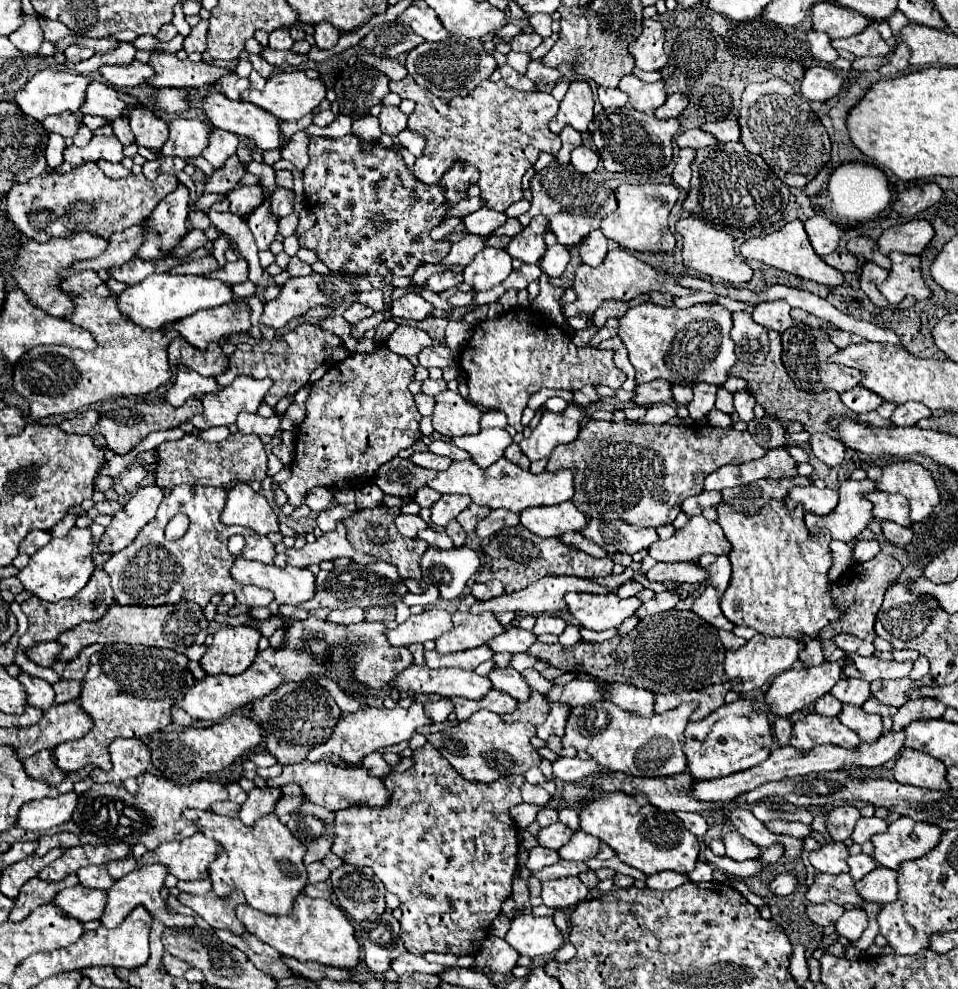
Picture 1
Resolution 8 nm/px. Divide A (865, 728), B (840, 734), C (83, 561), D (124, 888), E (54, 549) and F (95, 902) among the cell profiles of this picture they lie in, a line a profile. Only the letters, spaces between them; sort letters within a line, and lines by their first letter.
A
B
C E
D
F

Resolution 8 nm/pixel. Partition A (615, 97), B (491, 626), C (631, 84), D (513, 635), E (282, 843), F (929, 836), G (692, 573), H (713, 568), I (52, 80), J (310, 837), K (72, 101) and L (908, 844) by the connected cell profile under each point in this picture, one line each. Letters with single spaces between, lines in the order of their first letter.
A
B
C
D
E
F L
G
H
I K
J

